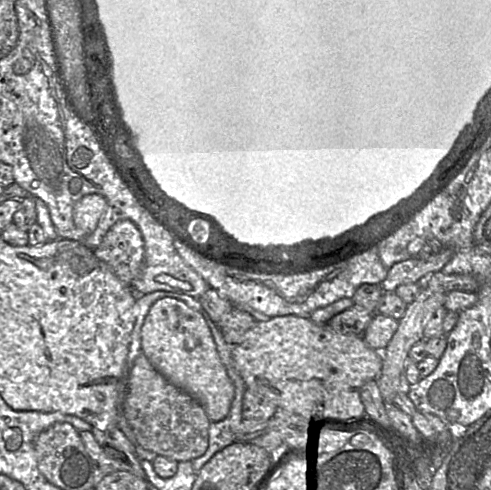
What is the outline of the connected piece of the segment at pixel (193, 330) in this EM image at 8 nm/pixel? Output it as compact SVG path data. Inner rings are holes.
M163 298L150 308L141 331L142 353L152 366L172 385L194 398L204 408L211 423L221 421L229 414L235 389L219 357L211 330L203 315L182 301Z

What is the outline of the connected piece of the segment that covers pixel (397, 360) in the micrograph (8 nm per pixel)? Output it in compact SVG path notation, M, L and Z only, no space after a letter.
M423 287L416 300L407 306L404 316L399 320L398 329L392 339L381 352L382 370L378 376L377 383L385 403L393 403L393 398L399 394L408 394L411 384L406 378L405 361L409 357L409 351L414 344L423 339L423 330L426 322L440 306L444 306L445 292L433 291Z

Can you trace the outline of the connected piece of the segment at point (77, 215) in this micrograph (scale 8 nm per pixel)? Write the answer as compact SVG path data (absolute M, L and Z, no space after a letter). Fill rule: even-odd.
M89 194L82 197L73 207L73 220L76 228L86 236L92 234L106 207L107 202L102 195Z

